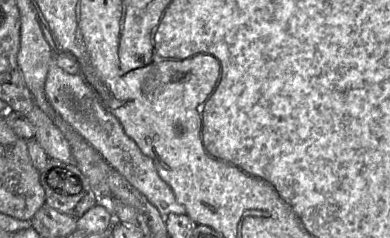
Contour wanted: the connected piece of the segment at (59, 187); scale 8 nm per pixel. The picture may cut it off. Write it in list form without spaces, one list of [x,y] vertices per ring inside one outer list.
[[[49,159],[40,172],[40,183],[45,191],[45,205],[77,219],[101,201],[74,163]]]

